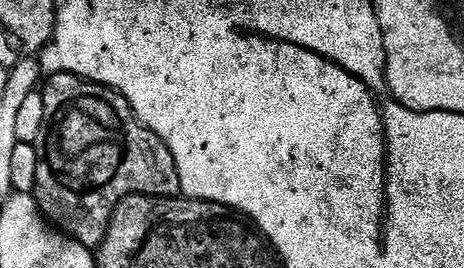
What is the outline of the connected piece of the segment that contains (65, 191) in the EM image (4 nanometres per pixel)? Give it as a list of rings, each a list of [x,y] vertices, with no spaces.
[[[50,75],[44,80],[39,91],[43,99],[43,123],[39,146],[37,147],[37,172],[35,173],[35,189],[33,195],[36,198],[37,206],[41,209],[41,214],[54,228],[60,229],[69,238],[79,241],[84,247],[96,249],[100,247],[107,229],[109,219],[113,211],[129,195],[160,195],[162,197],[177,197],[181,195],[179,185],[179,173],[175,169],[175,157],[167,149],[167,145],[154,131],[149,131],[133,115],[129,108],[129,103],[121,96],[120,91],[114,91],[112,87],[105,87],[101,83],[93,83],[89,79],[80,79],[77,75]]]

